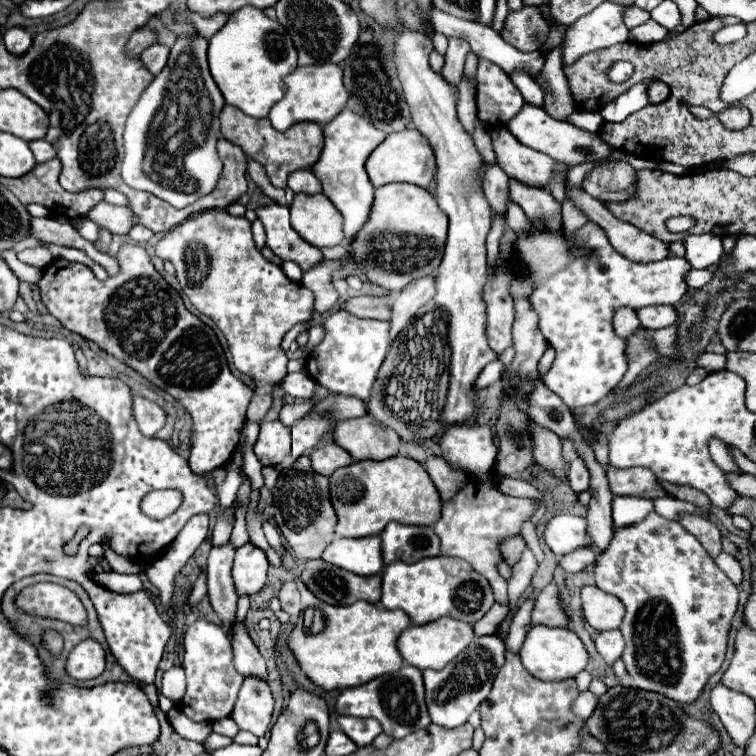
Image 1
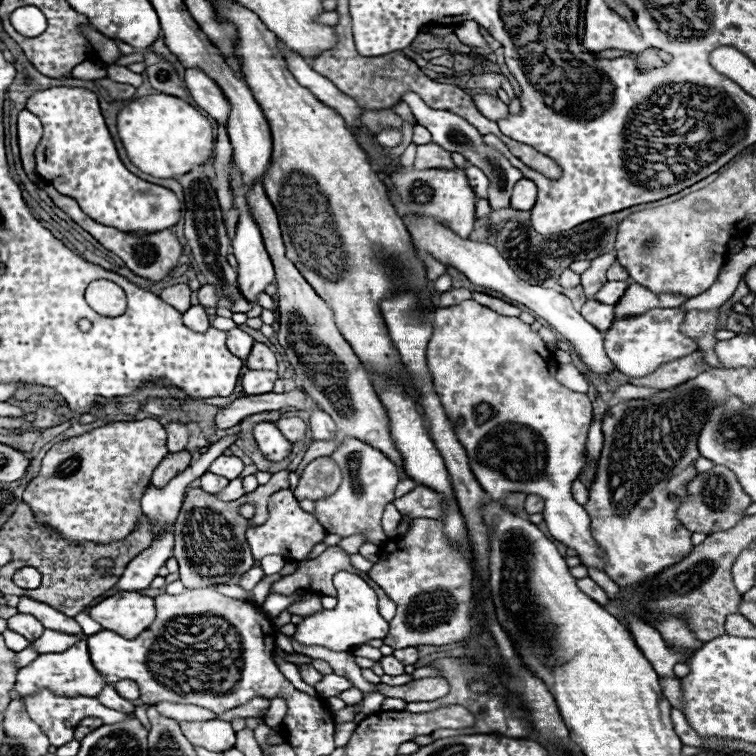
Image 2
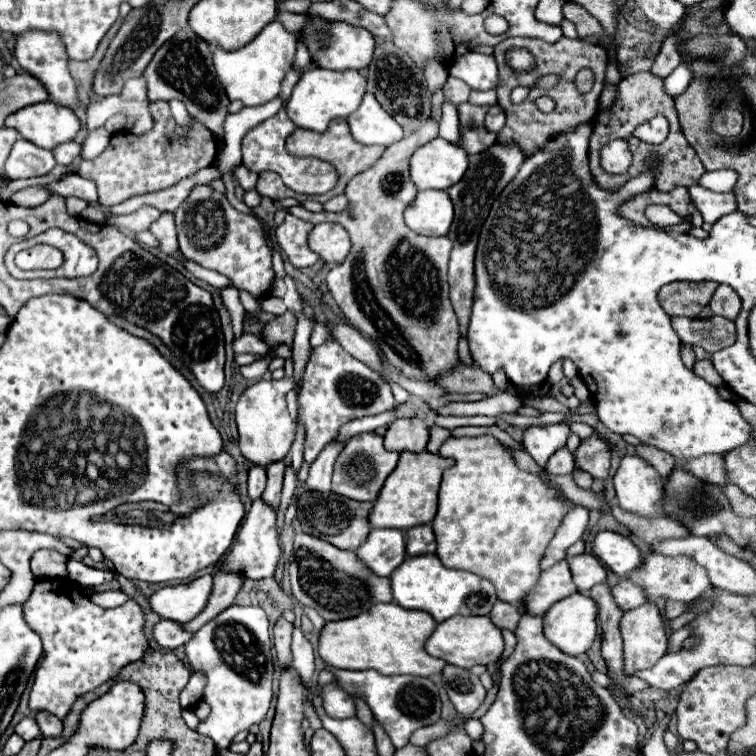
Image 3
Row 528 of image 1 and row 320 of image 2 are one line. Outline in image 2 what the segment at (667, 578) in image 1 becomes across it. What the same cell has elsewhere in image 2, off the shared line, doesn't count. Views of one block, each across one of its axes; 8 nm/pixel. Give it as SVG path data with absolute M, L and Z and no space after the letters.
M652 308L638 316L618 318L604 336L604 346L610 360L618 366L628 378L642 378L654 372L660 364L666 364L676 358L684 358L698 350L696 340L682 332L686 312L676 308Z

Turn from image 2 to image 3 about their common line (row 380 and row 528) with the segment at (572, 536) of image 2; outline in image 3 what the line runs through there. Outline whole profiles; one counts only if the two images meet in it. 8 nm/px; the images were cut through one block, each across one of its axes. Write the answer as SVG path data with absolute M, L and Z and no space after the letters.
M494 436L448 438L440 448L440 456L454 458L454 466L450 466L442 476L438 514L432 520L438 542L436 556L446 568L468 570L490 580L500 600L518 604L520 598L534 588L542 572L540 560L544 550L554 538L554 532L562 524L564 516L574 508L574 502L570 502L558 490L554 492L554 488L548 488L538 476L516 468L516 462Z

